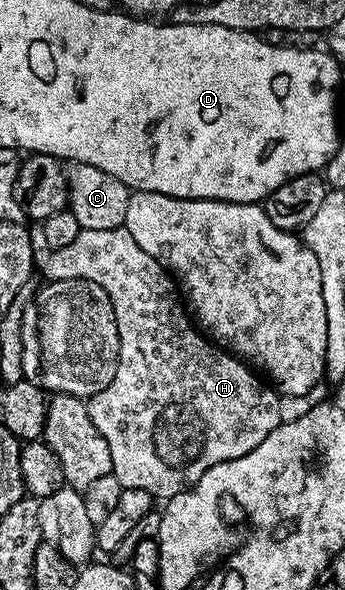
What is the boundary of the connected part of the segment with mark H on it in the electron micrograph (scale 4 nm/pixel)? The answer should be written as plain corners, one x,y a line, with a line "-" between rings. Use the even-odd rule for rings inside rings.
124,226
99,230
82,229
71,244
58,250
49,250
47,256
49,259
45,262
46,275
44,277
48,281
91,280
95,284
99,284
99,288
103,288
103,292
107,292
107,296
115,308
115,320
119,328
119,364
115,372
115,380
111,380
111,384
107,384
107,388
103,388
103,392
94,394
92,398
88,399
87,405
91,420
95,420
95,428
99,428
103,440
107,440
107,448
111,448
113,474
119,480
122,488
127,490
139,488
143,492
152,494
157,500
171,499
176,494
191,489
203,476
203,472
207,472
207,468
215,468
215,464
223,464
227,460
247,456
247,452
251,452
256,446
263,444
263,440
267,440
267,436
271,436
274,428
281,425
278,391
272,385
262,381
242,359
230,354
220,345
214,344
194,325
179,297
179,287
169,271
159,265
154,258
147,256
147,252
143,252
143,248
139,248
139,244
135,244
135,236
131,236
131,232
127,232

